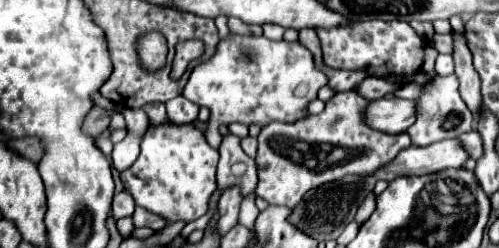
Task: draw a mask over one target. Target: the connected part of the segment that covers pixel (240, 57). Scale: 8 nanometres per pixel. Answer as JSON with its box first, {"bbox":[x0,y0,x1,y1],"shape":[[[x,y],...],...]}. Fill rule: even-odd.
{"bbox":[182,32,326,149],"shape":[[[230,32],[218,42],[214,56],[192,70],[182,94],[194,104],[210,108],[212,114],[204,136],[218,149],[222,142],[219,133],[222,124],[240,122],[264,128],[270,122],[296,122],[308,116],[308,104],[318,98],[318,90],[326,84],[326,74],[316,68],[312,52],[300,42],[276,42],[264,34],[242,36]]]}

